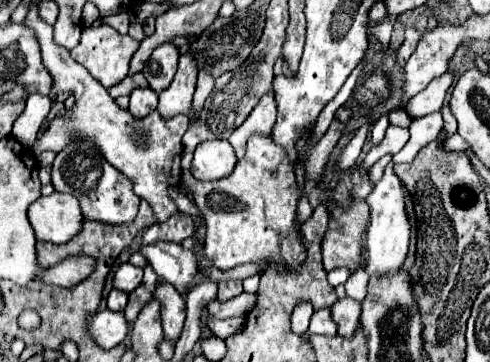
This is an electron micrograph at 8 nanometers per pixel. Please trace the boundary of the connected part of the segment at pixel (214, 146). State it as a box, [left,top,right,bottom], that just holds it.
[191,140,235,180]

